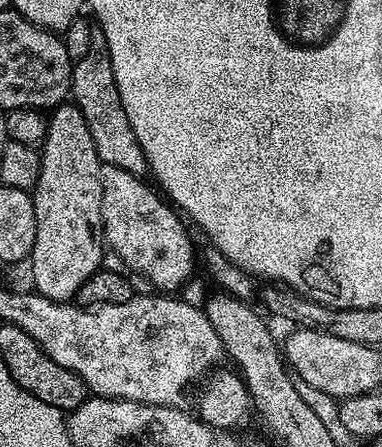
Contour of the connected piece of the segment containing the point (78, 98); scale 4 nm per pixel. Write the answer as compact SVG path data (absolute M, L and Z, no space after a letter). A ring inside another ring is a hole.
M97 25L92 27L92 45L87 55L73 64L70 88L74 104L79 107L86 119L100 162L109 168L126 170L130 174L143 176L148 171L147 160L144 159L143 148L140 147L135 131L120 103L120 93L116 90L112 70L111 52L108 51L102 29Z

